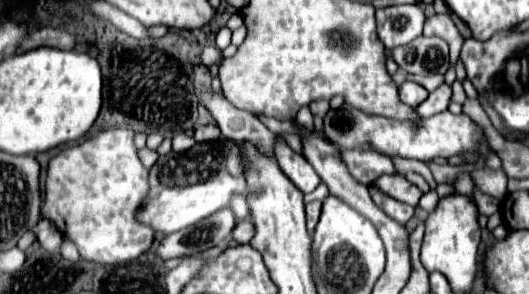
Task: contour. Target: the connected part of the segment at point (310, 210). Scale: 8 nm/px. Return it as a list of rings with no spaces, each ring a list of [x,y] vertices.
[[[312,201],[312,203],[306,203],[308,233],[314,233],[314,227],[316,227],[316,223],[318,223],[318,217],[320,217],[320,209],[322,209],[322,203],[320,203],[320,201]]]

